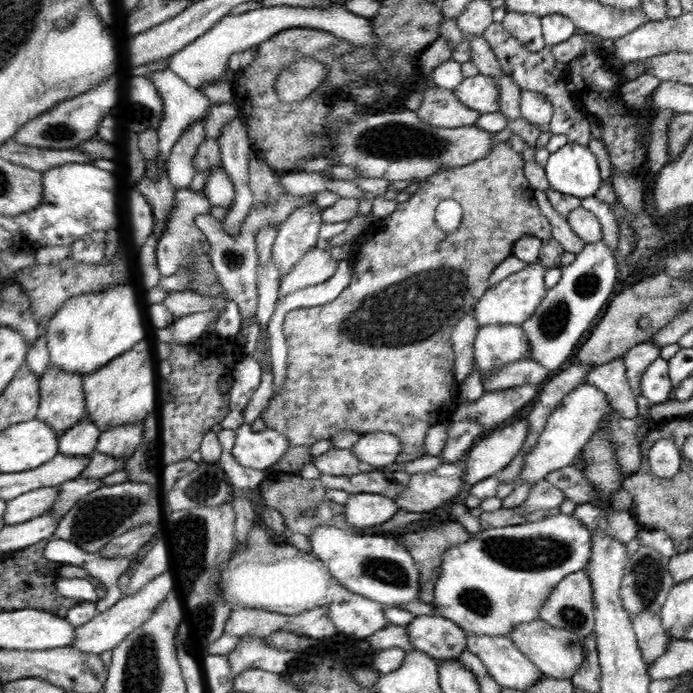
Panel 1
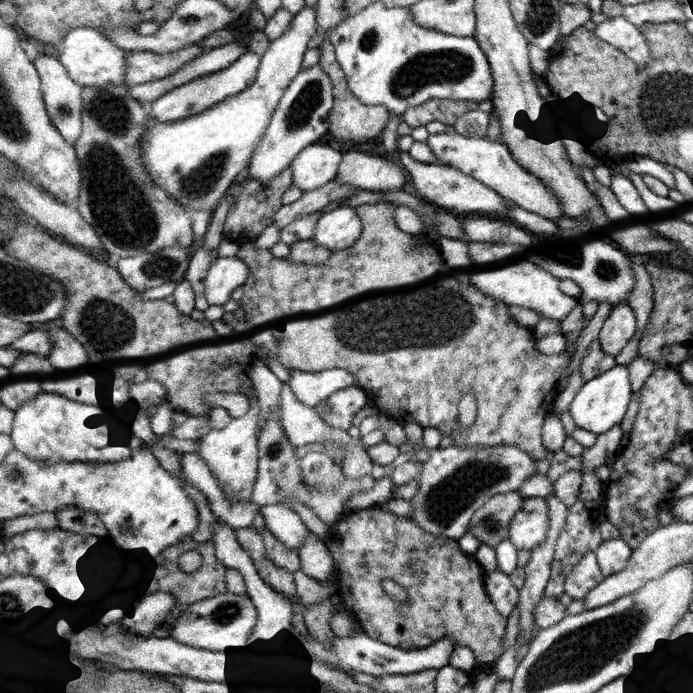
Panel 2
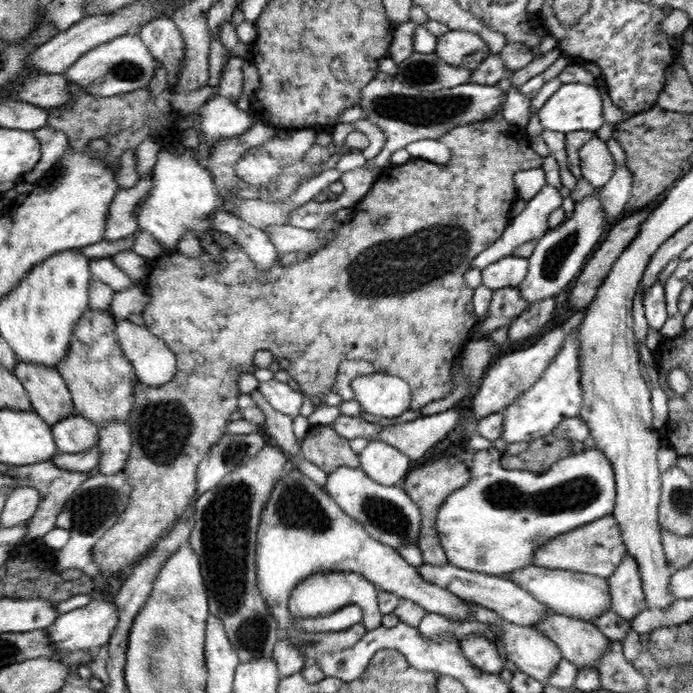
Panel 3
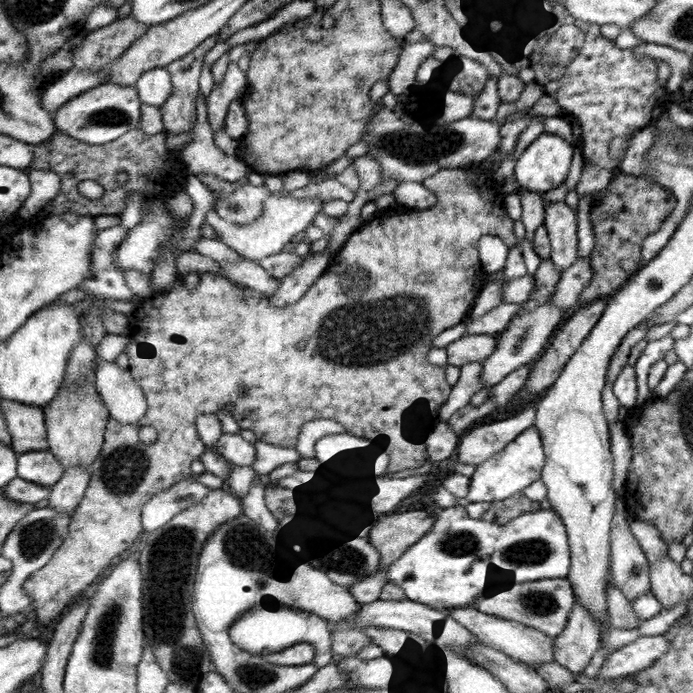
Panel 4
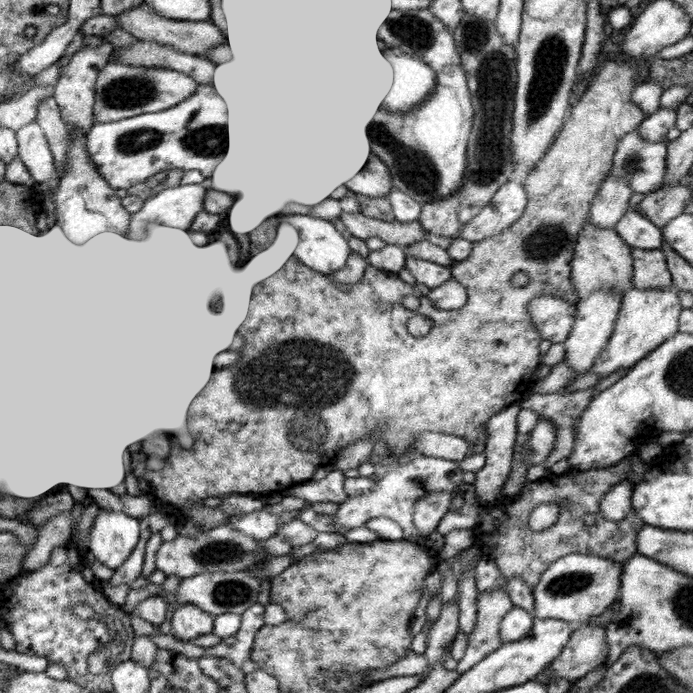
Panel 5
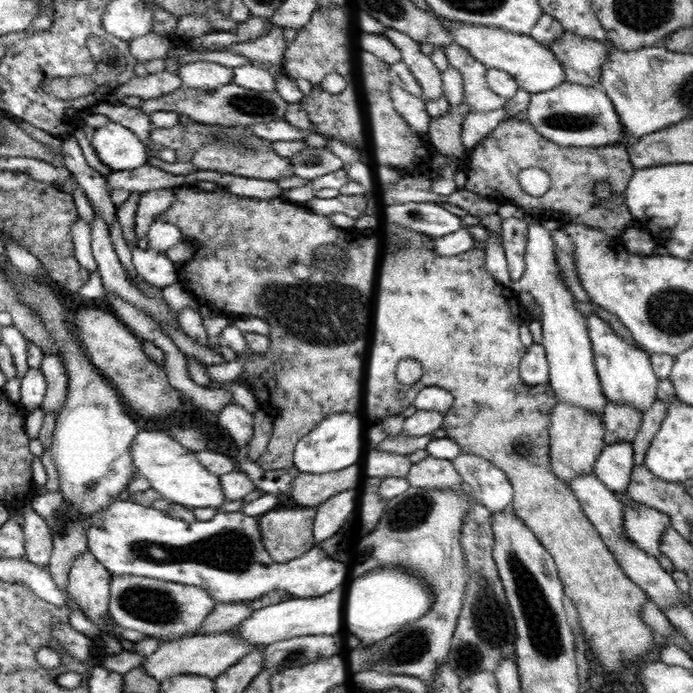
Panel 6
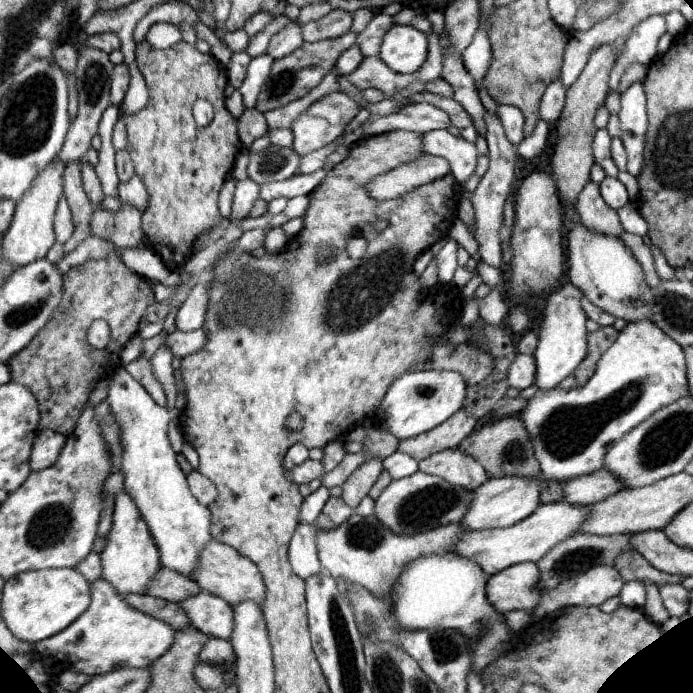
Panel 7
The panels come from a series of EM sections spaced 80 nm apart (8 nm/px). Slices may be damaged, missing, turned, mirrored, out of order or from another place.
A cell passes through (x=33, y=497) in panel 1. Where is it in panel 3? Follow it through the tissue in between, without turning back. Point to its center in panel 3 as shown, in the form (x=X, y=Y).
(x=24, y=502)

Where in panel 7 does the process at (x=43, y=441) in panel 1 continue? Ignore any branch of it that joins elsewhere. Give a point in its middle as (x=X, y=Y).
(x=110, y=637)

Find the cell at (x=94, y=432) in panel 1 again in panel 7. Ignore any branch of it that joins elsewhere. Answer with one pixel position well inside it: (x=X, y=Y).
(x=212, y=616)

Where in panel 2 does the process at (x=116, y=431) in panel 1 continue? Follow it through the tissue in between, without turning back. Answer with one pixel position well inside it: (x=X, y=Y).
(x=67, y=353)

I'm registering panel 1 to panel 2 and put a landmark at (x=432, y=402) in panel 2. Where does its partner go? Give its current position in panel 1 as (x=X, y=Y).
(x=413, y=223)

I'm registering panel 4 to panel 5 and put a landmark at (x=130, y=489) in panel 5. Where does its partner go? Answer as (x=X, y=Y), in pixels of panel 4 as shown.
(x=519, y=207)

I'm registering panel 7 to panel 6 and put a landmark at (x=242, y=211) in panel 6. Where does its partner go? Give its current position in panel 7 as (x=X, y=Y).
(x=361, y=171)

